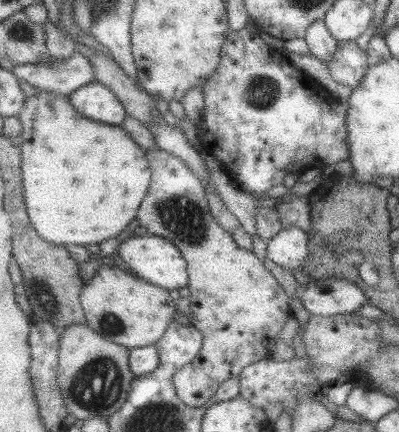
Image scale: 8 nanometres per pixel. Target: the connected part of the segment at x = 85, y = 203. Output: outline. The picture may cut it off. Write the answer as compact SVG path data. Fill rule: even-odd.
M37 90L33 97L28 97L24 103L24 108L18 118L23 126L22 145L19 147L22 154L22 176L24 176L24 198L26 198L26 206L28 206L28 214L30 220L36 228L36 232L40 234L40 238L44 238L47 242L54 244L76 244L84 247L86 244L94 246L94 244L102 243L102 240L114 238L120 232L126 230L126 226L132 222L132 218L136 216L146 192L148 192L151 181L150 163L147 159L145 150L121 127L121 125L104 124L96 122L91 118L86 118L75 111L75 108L69 103L69 98L66 94L56 94L55 92L46 92Z

